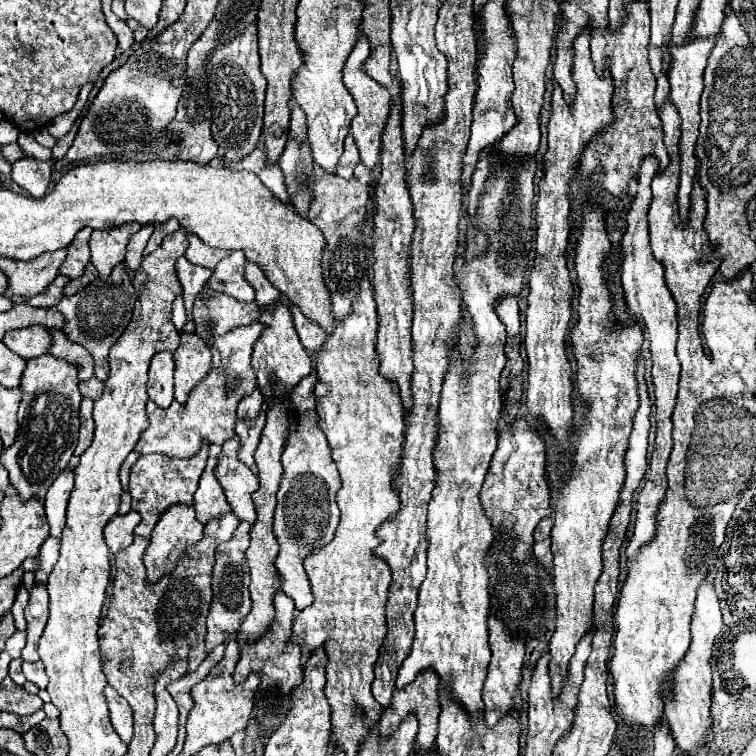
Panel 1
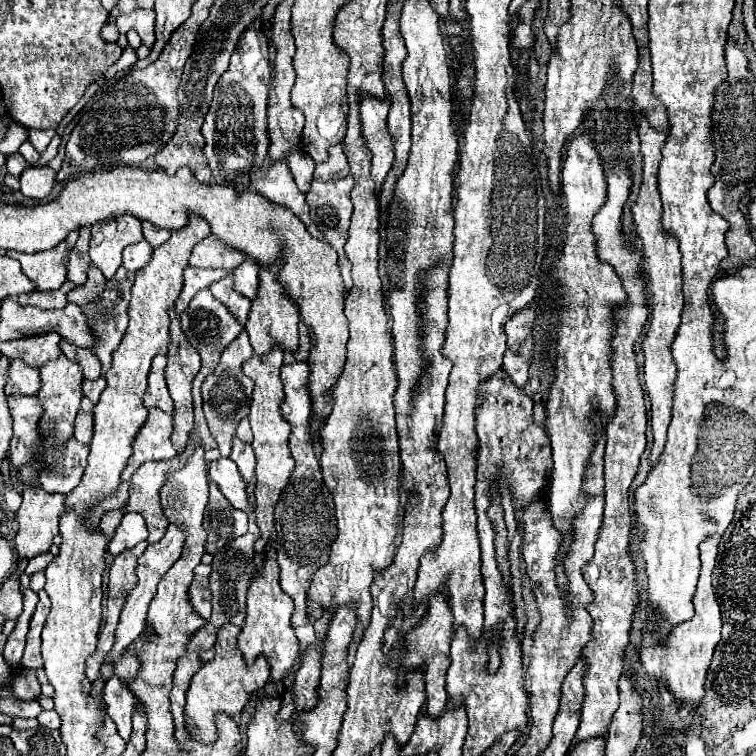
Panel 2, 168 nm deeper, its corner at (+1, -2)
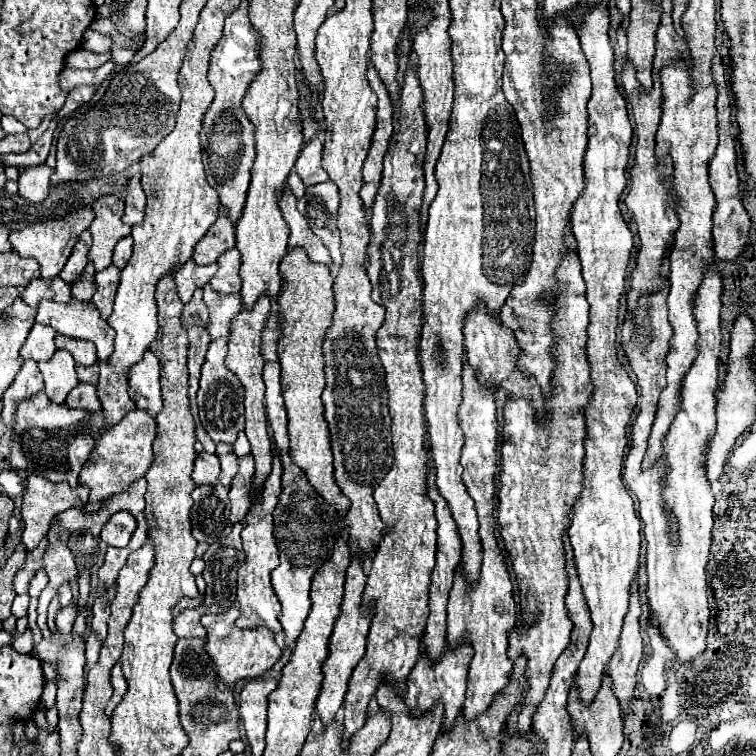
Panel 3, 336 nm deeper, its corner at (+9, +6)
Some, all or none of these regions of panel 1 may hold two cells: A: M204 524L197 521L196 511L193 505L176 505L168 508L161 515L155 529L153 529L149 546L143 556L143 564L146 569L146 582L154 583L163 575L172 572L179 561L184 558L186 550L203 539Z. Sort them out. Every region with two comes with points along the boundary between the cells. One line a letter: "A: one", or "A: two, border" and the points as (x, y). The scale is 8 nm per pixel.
A: one

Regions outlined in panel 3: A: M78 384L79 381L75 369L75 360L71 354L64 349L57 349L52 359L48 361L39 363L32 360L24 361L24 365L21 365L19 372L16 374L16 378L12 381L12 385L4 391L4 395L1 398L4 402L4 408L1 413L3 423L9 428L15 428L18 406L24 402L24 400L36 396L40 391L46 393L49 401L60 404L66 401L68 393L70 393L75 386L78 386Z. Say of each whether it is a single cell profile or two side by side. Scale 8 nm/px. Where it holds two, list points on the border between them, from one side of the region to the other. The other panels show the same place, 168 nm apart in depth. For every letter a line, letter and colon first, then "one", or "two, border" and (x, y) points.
A: two, border (38, 363), (37, 367), (43, 379), (43, 390)

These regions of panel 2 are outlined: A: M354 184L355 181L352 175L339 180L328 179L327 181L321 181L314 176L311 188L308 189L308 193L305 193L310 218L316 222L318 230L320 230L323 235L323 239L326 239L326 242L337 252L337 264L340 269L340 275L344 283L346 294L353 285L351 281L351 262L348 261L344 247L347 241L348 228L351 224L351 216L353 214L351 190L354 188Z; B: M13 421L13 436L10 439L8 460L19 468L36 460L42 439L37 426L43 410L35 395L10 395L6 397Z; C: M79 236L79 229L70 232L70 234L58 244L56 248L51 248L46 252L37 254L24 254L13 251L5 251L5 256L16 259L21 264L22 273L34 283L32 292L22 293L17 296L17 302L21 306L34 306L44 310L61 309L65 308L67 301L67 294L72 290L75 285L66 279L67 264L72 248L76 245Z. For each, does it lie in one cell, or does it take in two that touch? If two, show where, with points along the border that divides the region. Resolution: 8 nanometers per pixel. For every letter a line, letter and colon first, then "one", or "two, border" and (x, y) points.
A: one
B: one
C: two, border (67, 279), (56, 289), (33, 291)

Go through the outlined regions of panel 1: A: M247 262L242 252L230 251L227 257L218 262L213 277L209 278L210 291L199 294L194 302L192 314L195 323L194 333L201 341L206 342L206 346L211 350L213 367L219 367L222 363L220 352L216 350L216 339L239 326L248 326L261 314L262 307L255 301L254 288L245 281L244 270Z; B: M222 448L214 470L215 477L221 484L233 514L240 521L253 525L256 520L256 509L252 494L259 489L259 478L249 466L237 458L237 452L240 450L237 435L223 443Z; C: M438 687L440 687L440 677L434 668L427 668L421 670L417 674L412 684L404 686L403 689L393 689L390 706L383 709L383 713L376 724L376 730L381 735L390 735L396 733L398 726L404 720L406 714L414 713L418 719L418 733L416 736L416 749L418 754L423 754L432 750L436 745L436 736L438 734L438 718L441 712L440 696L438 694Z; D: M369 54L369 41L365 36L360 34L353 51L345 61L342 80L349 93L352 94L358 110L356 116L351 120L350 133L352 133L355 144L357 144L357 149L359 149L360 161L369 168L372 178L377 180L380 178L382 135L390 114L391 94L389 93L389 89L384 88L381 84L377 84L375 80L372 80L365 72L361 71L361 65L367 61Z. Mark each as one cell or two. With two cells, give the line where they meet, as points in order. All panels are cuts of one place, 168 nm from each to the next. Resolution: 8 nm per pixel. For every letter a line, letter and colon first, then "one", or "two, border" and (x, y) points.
A: two, border (210, 291), (226, 293), (239, 301), (254, 301)
B: one
C: one
D: one

